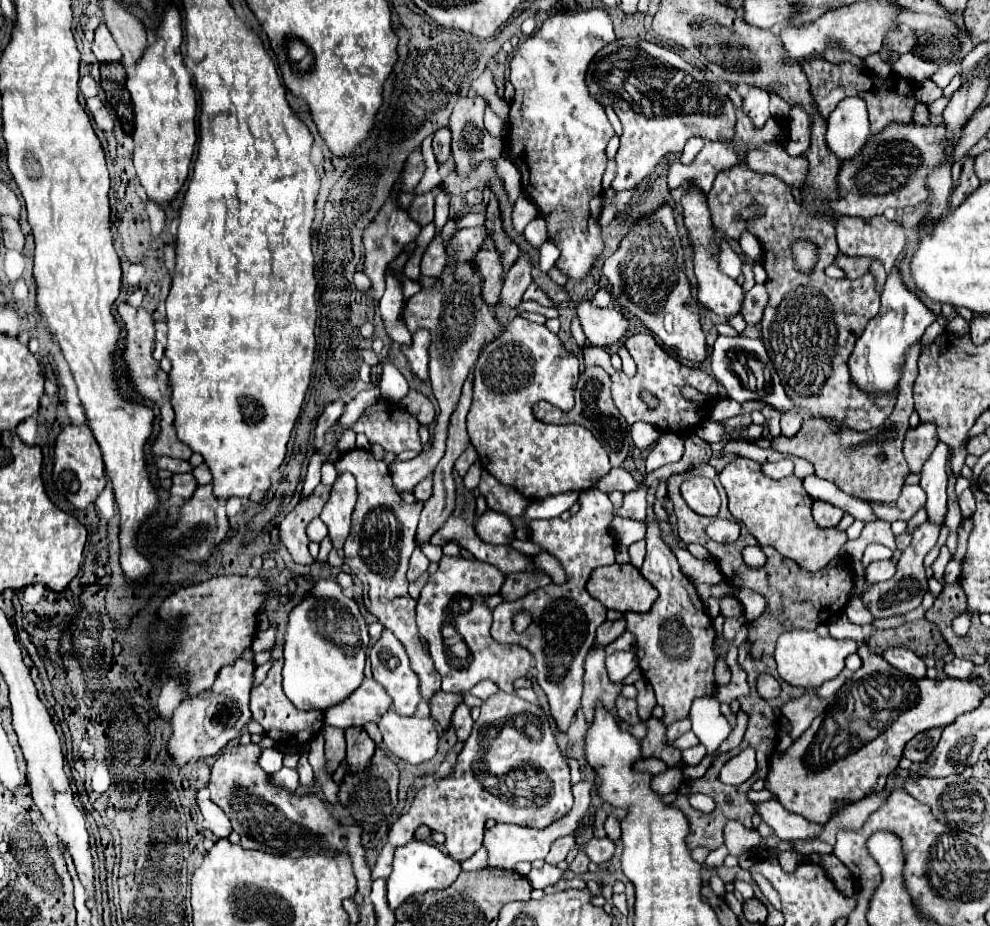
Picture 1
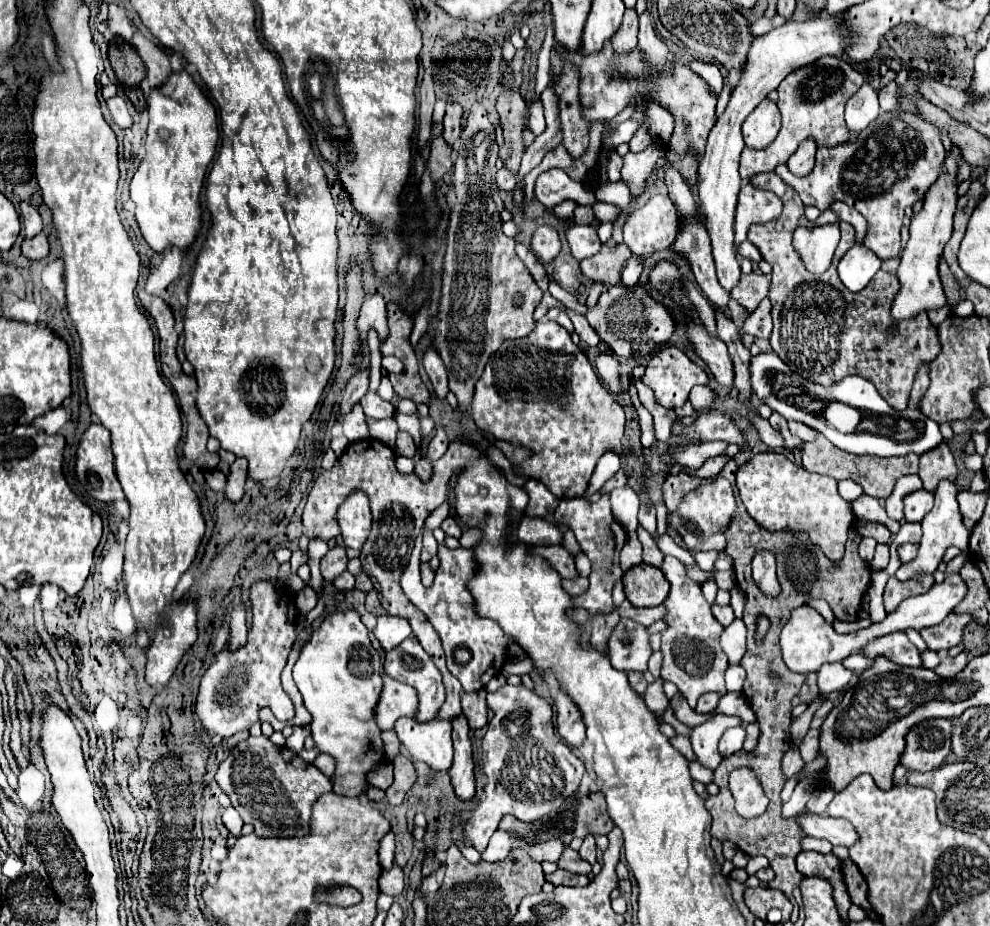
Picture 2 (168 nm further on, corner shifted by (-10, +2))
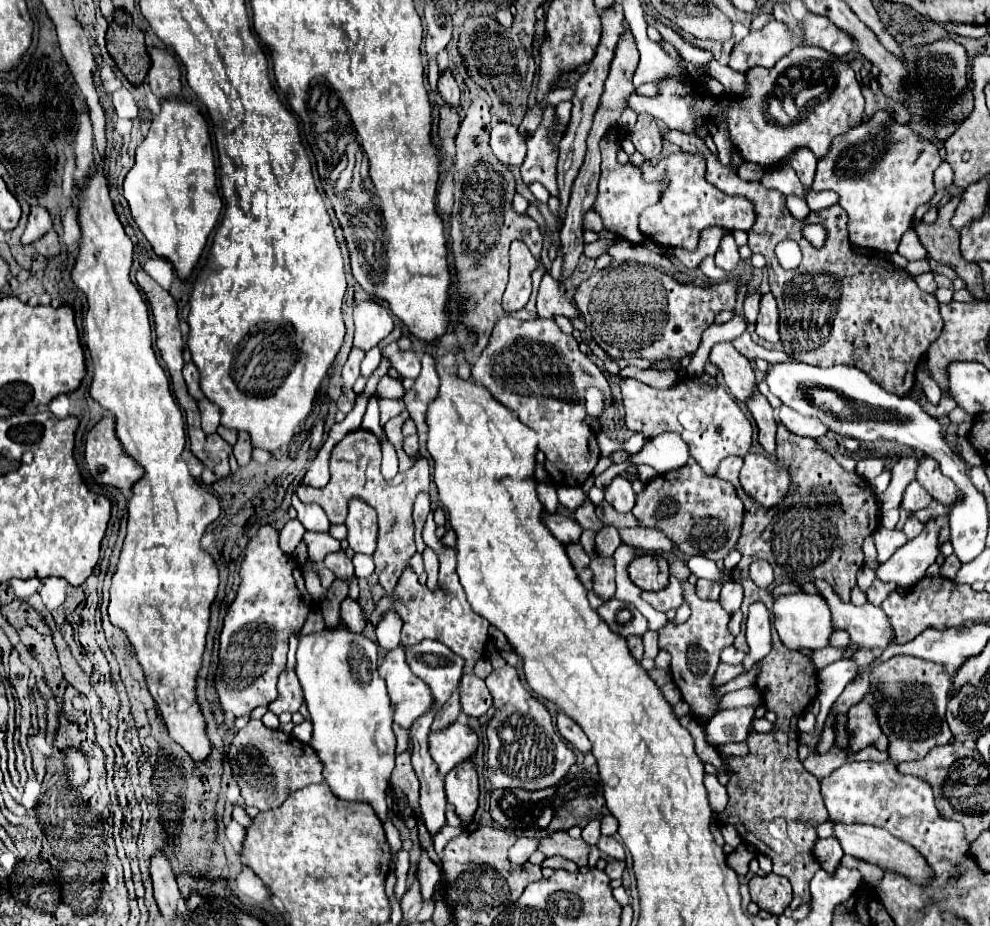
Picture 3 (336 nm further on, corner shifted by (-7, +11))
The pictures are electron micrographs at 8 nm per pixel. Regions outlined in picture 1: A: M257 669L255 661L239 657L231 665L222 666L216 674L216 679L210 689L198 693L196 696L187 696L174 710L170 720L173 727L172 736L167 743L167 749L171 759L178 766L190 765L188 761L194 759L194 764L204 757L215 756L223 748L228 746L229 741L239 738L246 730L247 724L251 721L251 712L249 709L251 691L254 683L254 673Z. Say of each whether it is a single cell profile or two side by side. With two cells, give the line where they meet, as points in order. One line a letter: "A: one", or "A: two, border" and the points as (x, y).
A: one

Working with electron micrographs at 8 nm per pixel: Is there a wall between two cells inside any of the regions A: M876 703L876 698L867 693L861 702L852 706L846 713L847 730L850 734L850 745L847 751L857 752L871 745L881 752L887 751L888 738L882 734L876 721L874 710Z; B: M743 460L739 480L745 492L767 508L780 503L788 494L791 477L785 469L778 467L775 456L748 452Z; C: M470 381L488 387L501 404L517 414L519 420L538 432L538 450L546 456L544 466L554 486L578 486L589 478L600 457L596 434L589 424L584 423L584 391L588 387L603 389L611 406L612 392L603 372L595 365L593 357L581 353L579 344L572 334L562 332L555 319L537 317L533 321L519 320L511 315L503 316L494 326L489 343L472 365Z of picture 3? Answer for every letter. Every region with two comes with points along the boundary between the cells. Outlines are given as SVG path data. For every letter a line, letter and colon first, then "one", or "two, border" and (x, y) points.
A: one
B: one
C: one

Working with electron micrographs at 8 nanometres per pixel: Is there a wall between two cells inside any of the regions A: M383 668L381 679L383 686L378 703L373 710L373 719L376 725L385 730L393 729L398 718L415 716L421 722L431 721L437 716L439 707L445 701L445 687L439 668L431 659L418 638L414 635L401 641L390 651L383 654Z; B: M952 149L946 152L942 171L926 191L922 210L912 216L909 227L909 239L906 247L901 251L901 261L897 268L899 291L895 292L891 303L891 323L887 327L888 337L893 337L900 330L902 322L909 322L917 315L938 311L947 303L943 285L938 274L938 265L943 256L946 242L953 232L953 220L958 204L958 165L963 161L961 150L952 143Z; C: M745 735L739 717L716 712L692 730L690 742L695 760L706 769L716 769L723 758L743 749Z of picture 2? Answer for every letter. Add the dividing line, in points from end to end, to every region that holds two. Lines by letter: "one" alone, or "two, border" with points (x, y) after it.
A: two, border (382, 673), (389, 675), (397, 681), (409, 684), (414, 689), (418, 699), (415, 715)
B: one
C: two, border (741, 725), (729, 727), (719, 737), (716, 747), (723, 757)

